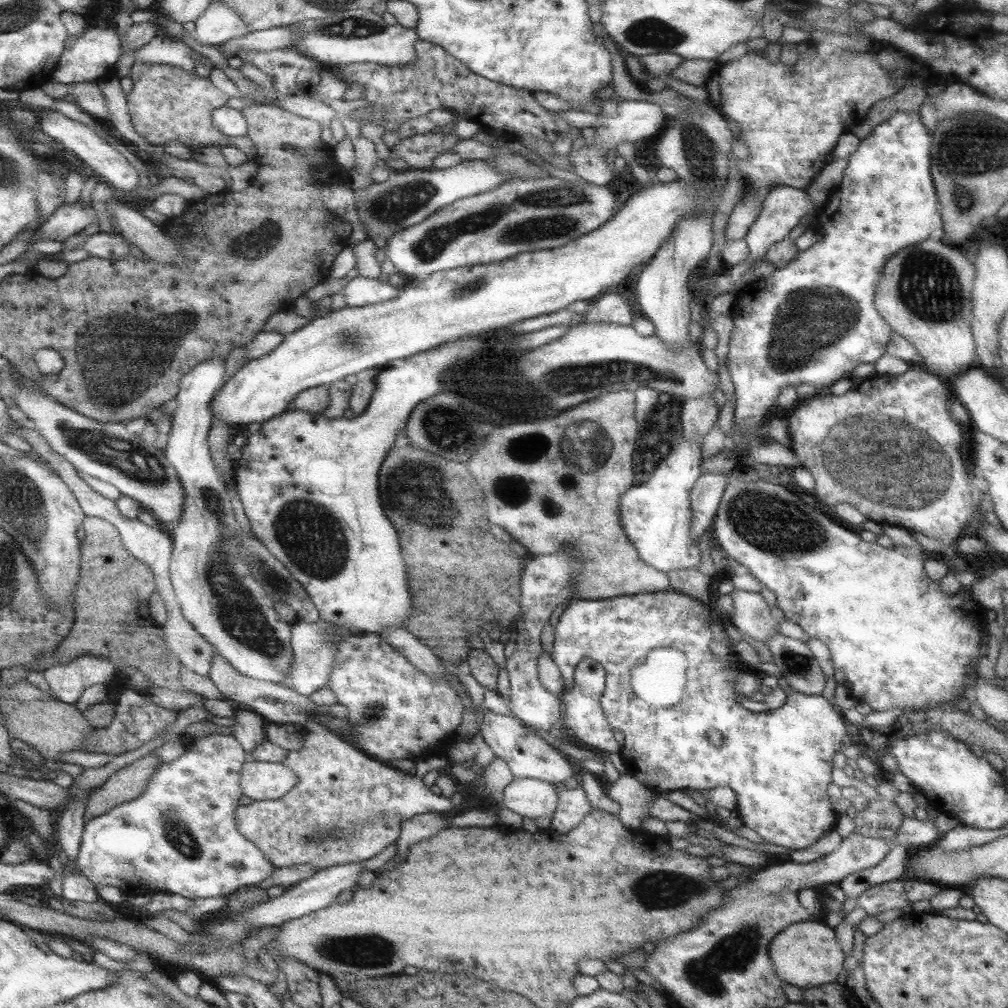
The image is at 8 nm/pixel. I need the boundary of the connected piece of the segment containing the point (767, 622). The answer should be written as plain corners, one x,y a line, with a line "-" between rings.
734,589
729,596
733,609
727,617
737,632
764,644
779,632
779,622
771,617
767,602
758,593

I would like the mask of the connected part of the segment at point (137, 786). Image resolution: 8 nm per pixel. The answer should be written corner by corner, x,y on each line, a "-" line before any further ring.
149,753
110,776
104,785
91,793
88,798
86,824
95,817
108,814
115,807
141,796
147,790
151,777
163,763
163,759

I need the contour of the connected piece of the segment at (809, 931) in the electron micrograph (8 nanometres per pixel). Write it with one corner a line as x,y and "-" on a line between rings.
821,920
794,922
786,926
771,939
767,954
779,980
799,989
834,982
844,961
833,929

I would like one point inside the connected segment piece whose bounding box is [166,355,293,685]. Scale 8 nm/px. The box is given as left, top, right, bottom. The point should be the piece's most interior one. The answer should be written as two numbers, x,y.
228,606

